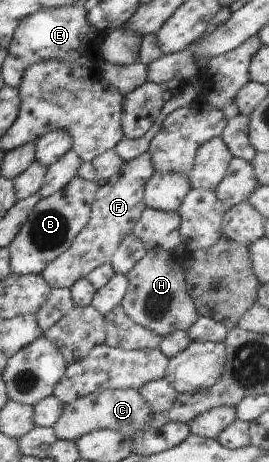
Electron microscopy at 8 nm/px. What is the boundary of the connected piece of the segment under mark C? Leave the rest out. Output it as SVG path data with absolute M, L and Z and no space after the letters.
M115 389L101 391L84 397L79 397L64 406L60 419L53 425L58 440L76 441L79 437L91 431L110 429L118 431L124 437L134 437L143 432L152 419L150 406L137 389Z

